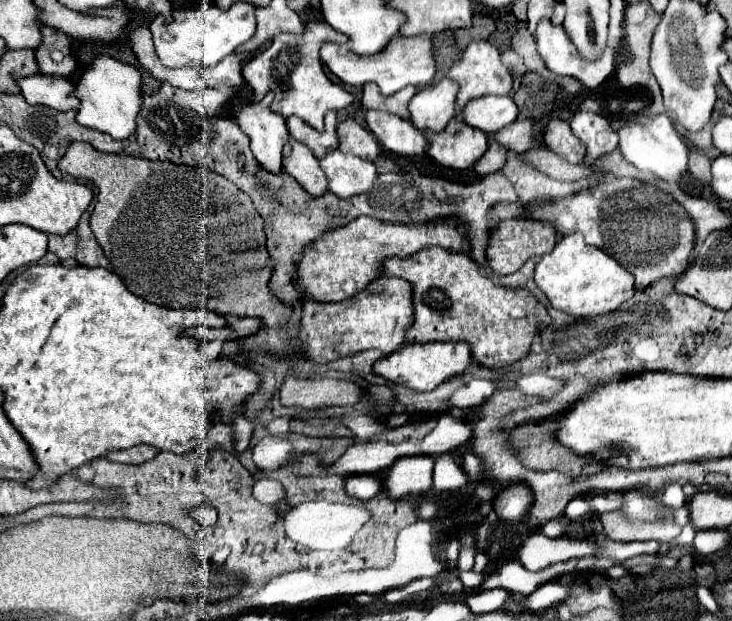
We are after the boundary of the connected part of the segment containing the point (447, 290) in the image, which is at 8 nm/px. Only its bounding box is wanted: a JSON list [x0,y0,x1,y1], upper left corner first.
[385,248,551,368]

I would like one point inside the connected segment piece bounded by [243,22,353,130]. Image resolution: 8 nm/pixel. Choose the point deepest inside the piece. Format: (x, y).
(291, 67)

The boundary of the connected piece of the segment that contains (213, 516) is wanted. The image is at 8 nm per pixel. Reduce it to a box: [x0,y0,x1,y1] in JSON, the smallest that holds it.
[187,504,217,526]

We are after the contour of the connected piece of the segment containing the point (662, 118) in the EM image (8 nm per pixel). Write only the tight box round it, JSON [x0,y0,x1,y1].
[619,114,689,182]

